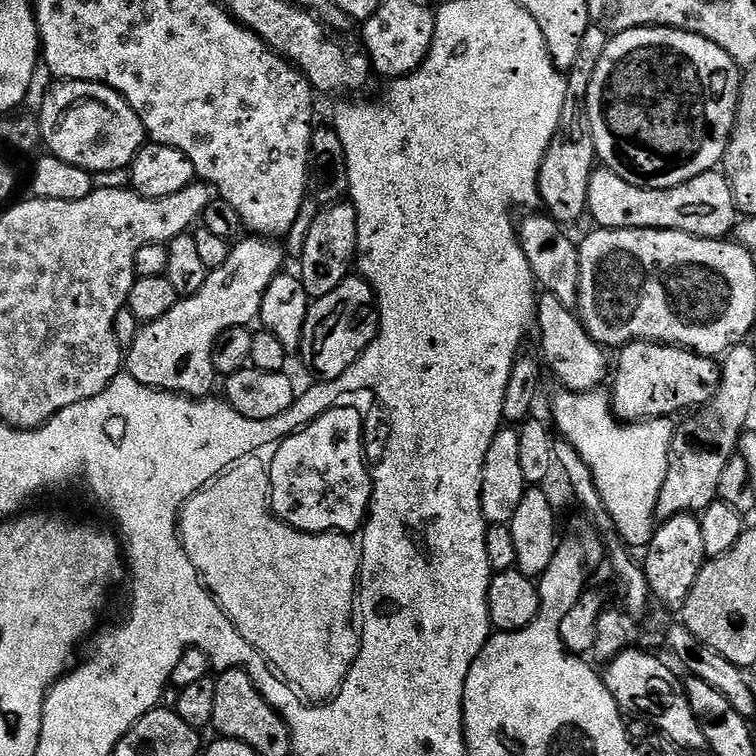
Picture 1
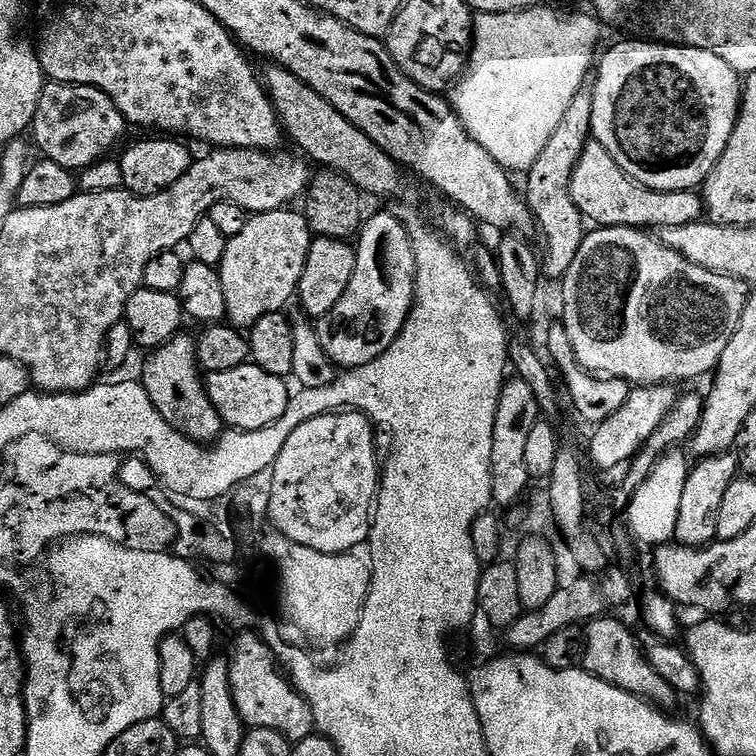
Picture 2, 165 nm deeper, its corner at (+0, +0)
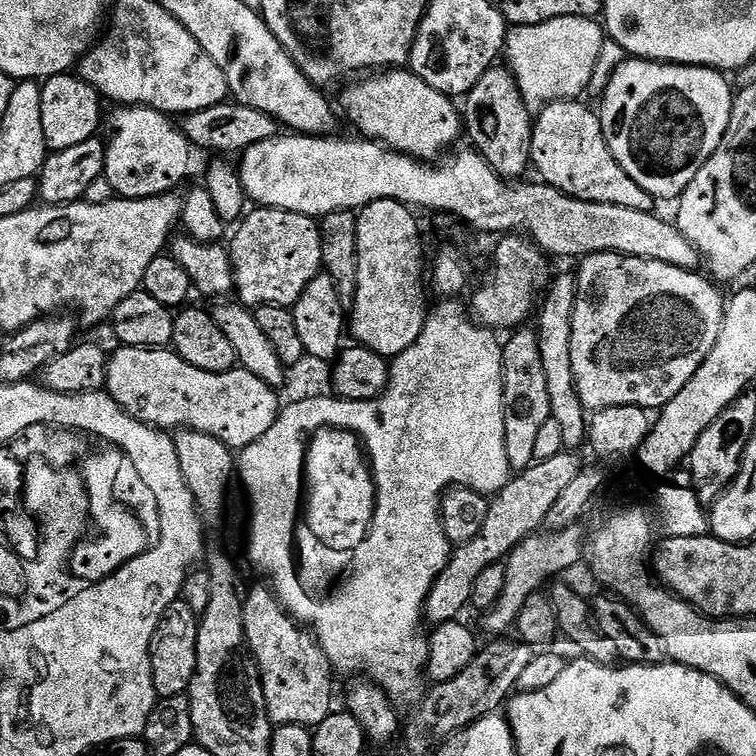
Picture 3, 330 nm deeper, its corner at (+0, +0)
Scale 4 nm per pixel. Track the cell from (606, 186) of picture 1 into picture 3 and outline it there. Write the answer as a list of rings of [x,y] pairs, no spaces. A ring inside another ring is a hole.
[[[579,99],[555,100],[553,104],[548,104],[539,109],[532,125],[532,162],[531,167],[536,168],[536,172],[541,181],[549,184],[552,188],[557,188],[562,194],[578,198],[582,202],[598,202],[599,204],[609,204],[610,206],[626,206],[630,210],[642,210],[643,212],[653,211],[654,198],[610,154],[610,146],[602,134],[600,117],[595,111],[592,112],[586,105],[580,104]]]

